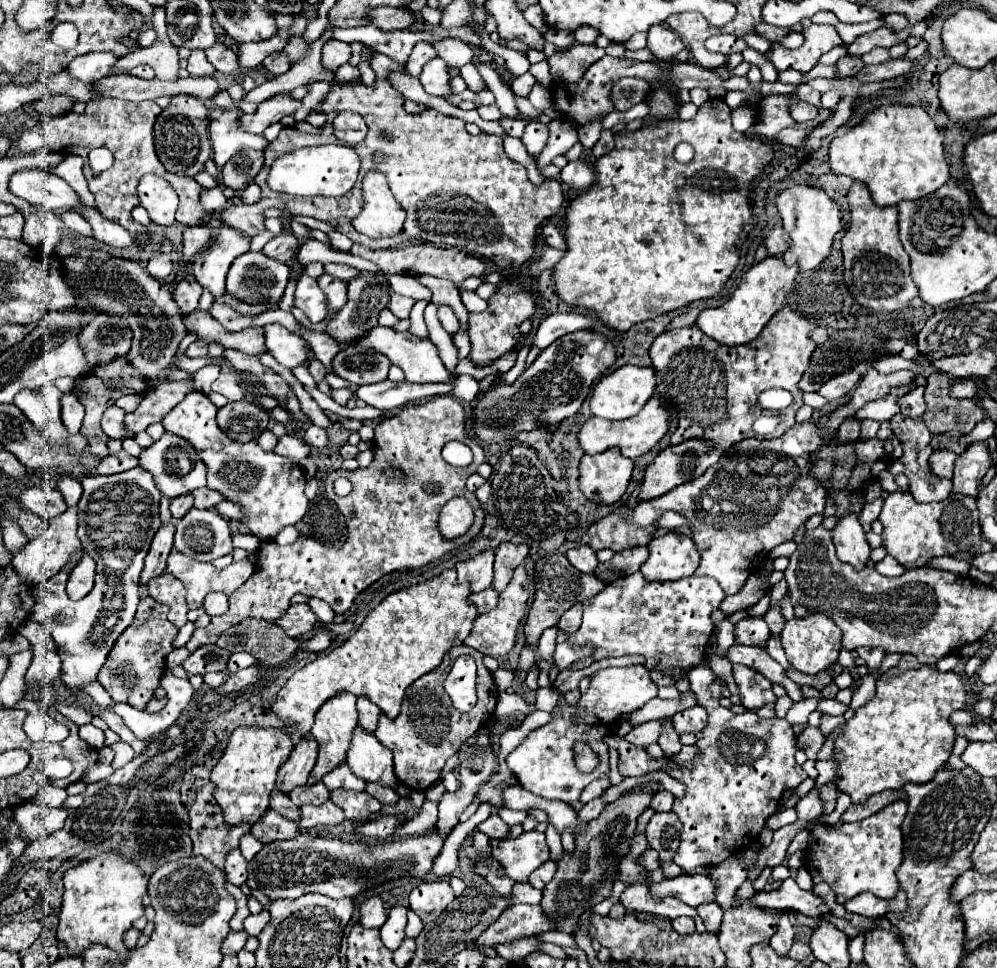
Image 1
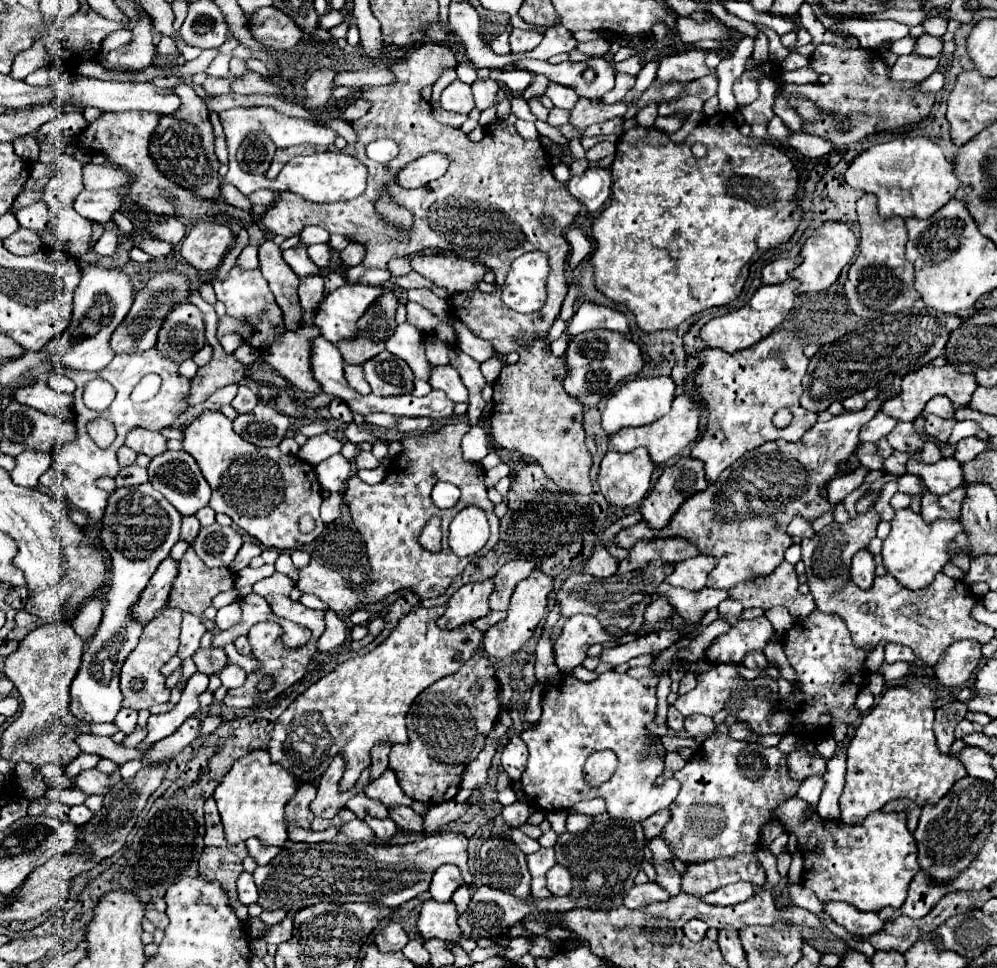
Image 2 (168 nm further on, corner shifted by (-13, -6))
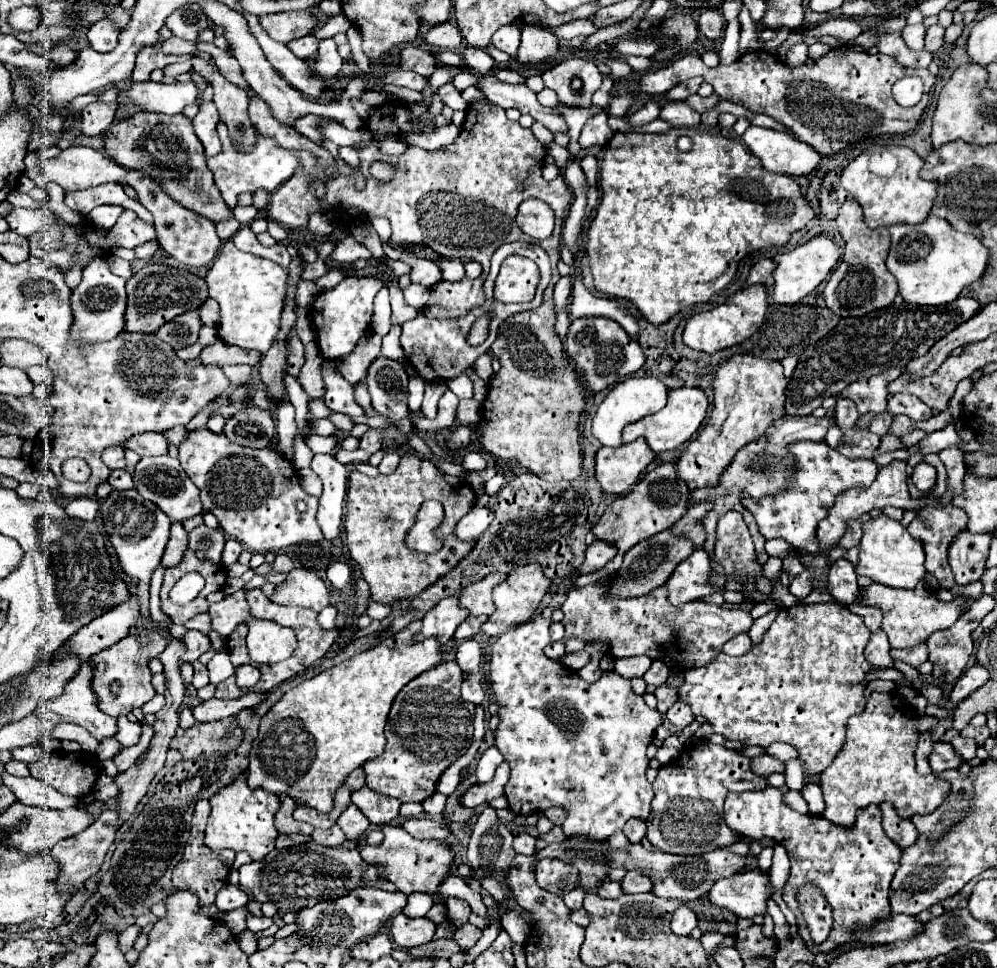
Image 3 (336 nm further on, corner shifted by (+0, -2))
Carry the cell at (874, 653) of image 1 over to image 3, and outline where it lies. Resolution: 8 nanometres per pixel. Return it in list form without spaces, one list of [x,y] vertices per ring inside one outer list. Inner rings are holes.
[[[922,644],[922,646],[908,648],[908,650],[890,650],[890,656],[894,660],[902,660],[902,662],[906,662],[906,664],[916,668],[918,664],[928,660],[928,648],[926,648],[926,644]]]

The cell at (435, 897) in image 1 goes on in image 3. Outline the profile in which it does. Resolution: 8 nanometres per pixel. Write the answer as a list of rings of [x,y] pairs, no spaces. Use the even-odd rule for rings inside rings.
[[[396,914],[392,920],[392,930],[390,936],[394,938],[394,942],[400,948],[412,948],[412,946],[420,946],[426,944],[430,940],[434,940],[436,934],[436,924],[432,920],[428,920],[426,916],[422,918],[410,918],[406,914]]]

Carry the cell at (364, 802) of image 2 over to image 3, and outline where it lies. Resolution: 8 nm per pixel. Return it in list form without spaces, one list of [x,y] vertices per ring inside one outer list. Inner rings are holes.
[[[350,804],[350,806],[342,812],[342,816],[338,818],[338,826],[344,830],[346,838],[358,840],[358,838],[362,838],[362,836],[366,834],[366,830],[370,828],[370,820],[368,820],[354,804]]]

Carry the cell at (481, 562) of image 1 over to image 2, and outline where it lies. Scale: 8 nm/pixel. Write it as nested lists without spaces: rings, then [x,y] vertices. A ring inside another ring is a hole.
[[[493,580],[473,582],[473,584],[465,584],[463,588],[459,588],[449,598],[445,614],[437,620],[439,628],[451,630],[451,628],[457,628],[459,624],[473,622],[477,618],[487,616],[491,612],[487,604],[487,598],[491,592],[493,592]]]

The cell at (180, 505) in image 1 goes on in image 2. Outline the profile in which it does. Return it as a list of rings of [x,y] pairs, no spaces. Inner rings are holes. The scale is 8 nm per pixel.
[[[195,516],[183,518],[183,524],[181,524],[181,540],[191,544],[195,540],[197,532],[199,532],[199,520]]]

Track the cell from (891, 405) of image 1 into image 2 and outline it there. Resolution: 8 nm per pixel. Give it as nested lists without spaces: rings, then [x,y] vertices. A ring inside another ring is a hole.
[[[929,364],[929,366],[923,366],[923,368],[917,370],[917,372],[907,374],[907,376],[901,380],[901,386],[905,386],[903,392],[901,392],[899,396],[887,400],[887,402],[883,404],[883,408],[881,408],[881,412],[885,412],[885,414],[897,418],[897,422],[913,422],[917,416],[921,416],[925,404],[927,404],[933,396],[939,396],[939,394],[941,394],[941,396],[947,396],[947,398],[951,400],[951,404],[953,404],[955,410],[967,406],[967,404],[971,402],[973,390],[977,388],[977,382],[975,382],[975,376],[955,370],[955,368],[951,368],[951,364],[945,364],[943,368],[935,368],[935,366]]]

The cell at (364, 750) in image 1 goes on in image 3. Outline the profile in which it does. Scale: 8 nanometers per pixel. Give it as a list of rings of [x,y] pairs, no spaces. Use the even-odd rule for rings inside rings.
[[[368,786],[352,792],[352,802],[364,812],[364,816],[368,816],[368,820],[372,824],[392,822],[398,816],[398,810],[402,804],[398,798],[378,794],[378,792],[370,790]]]

